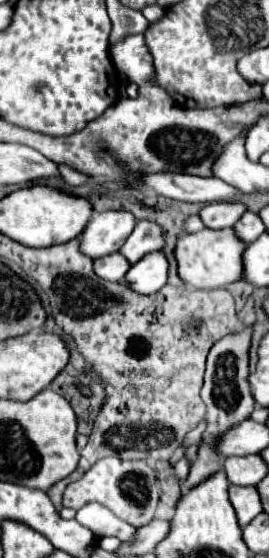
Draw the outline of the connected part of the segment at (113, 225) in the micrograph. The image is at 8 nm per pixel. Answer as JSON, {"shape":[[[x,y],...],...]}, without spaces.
{"shape":[[[130,211],[94,213],[80,235],[80,249],[84,249],[84,253],[88,253],[92,259],[106,257],[124,245],[134,227],[136,217]]]}

